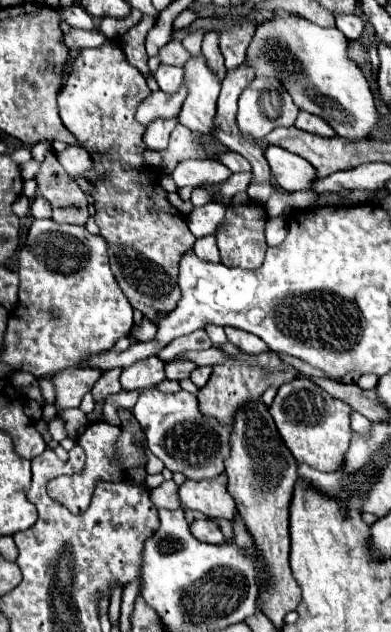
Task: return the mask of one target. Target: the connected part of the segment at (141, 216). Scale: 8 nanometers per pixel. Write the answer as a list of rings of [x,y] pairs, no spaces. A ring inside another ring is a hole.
[[[106,43],[96,49],[82,49],[80,55],[72,63],[72,71],[66,79],[66,87],[58,95],[58,107],[62,123],[82,141],[82,147],[94,157],[94,177],[88,177],[92,185],[96,185],[94,201],[96,201],[96,223],[100,227],[100,235],[108,241],[108,253],[110,253],[110,265],[112,273],[122,289],[122,293],[128,297],[130,305],[134,309],[140,309],[144,317],[156,323],[158,313],[170,313],[174,311],[174,305],[180,299],[178,289],[178,257],[180,253],[192,249],[196,237],[186,227],[184,215],[168,203],[164,189],[160,187],[160,171],[152,169],[144,159],[142,151],[146,149],[142,141],[144,129],[134,121],[134,109],[138,103],[150,95],[150,89],[146,85],[144,75],[132,67],[124,51],[118,43]],[[110,171],[108,181],[98,181],[98,175]]]

